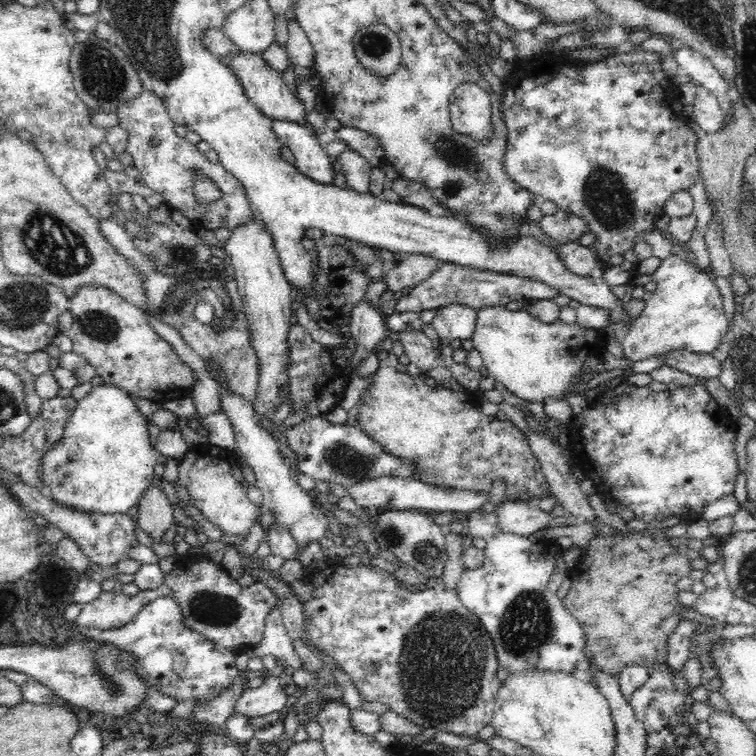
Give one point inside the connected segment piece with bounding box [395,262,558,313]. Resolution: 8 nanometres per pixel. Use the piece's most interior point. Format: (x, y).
(451, 284)

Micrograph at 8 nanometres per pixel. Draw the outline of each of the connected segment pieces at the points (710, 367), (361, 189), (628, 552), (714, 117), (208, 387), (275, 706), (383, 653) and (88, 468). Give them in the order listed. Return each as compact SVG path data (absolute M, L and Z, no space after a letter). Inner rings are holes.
M680 350L657 355L667 359L666 365L697 378L715 380L718 379L720 372L722 372L723 362L718 361L712 354Z
M347 150L334 158L333 166L345 174L348 187L360 194L375 193L370 186L371 166L368 160L354 150Z
M655 528L630 531L626 535L617 531L612 536L601 536L595 531L592 540L588 543L588 548L584 550L586 552L584 564L590 565L574 567L568 595L561 601L583 626L584 656L604 671L619 674L626 664L650 667L658 661L666 662L668 638L682 620L680 614L689 609L676 599L676 594L680 592L676 582L684 576L689 576L689 572L693 570L692 562L688 557L680 558L676 555L677 548L668 543L671 538L664 532L667 532L667 529Z
M697 88L692 105L695 123L702 128L704 134L720 131L724 122L724 111L720 107L720 101L707 88Z
M156 316L148 317L148 325L164 340L166 340L192 371L194 371L194 386L190 388L189 394L194 399L196 414L202 418L222 412L222 401L220 386L212 376L206 366L206 362L182 339L181 333L172 326L165 324Z
M266 676L257 688L246 688L234 704L234 713L248 715L249 718L263 717L271 712L279 712L286 705L288 696L280 685L279 677Z
M332 566L330 570L318 572L310 584L314 584L314 598L304 602L304 630L310 636L310 640L326 650L328 654L334 656L334 660L344 668L344 672L352 678L354 686L360 690L362 698L368 703L379 702L390 706L390 711L404 717L405 720L412 721L412 724L420 724L422 728L442 728L458 736L476 736L487 724L491 724L494 706L496 704L497 691L500 688L500 681L496 672L498 672L499 659L495 649L495 643L488 631L484 628L483 622L472 614L466 606L460 602L458 588L454 590L444 590L444 588L430 588L422 592L410 592L396 584L396 580L388 574L382 572L382 569L368 568L368 566Z
M97 381L93 389L77 402L61 438L41 454L37 468L40 480L38 490L46 491L53 502L57 502L63 508L69 508L71 512L89 516L126 513L138 504L144 490L154 484L154 466L161 454L150 440L148 424L151 422L151 416L145 416L145 412L140 411L134 403L134 396L116 388L116 385L106 385Z

